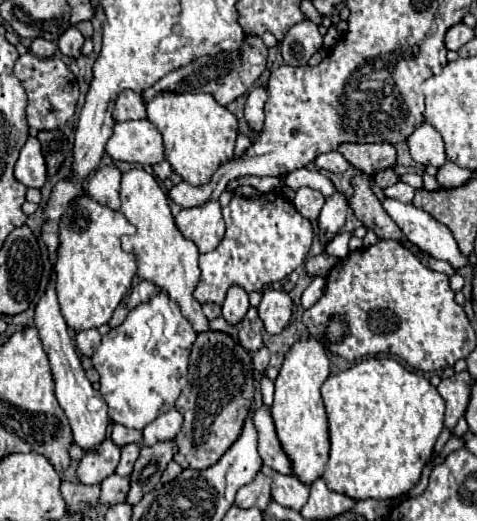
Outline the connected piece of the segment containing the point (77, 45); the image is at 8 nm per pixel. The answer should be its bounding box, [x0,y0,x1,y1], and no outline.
[57,25,85,57]

